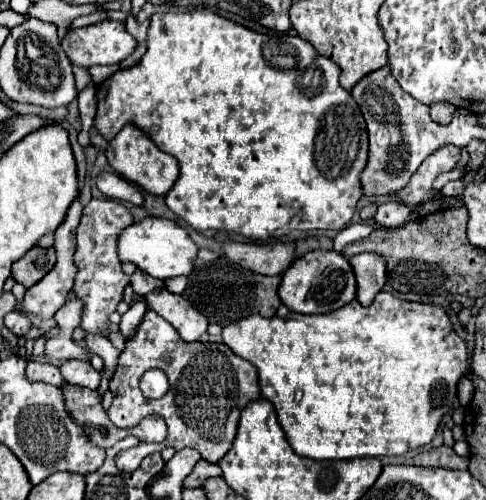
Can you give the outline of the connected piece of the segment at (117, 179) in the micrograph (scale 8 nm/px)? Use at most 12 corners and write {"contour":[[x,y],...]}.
{"contour":[[99,172],[99,192],[143,206],[143,194],[117,174]]}

